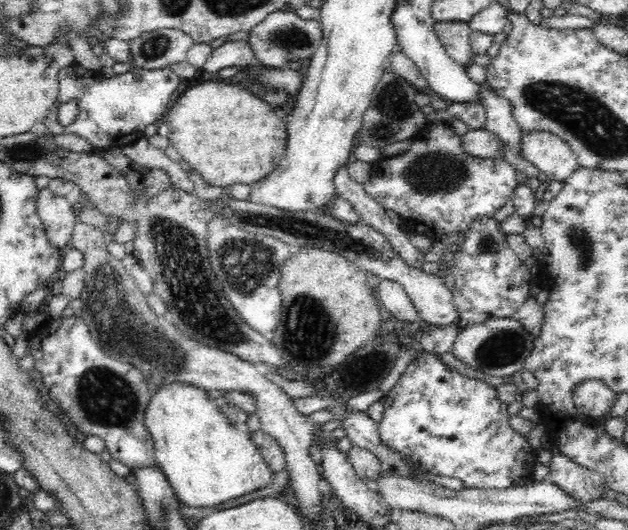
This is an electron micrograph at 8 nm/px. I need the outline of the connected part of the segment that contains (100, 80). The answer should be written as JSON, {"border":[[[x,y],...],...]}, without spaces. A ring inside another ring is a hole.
{"border":[[[77,63],[61,68],[59,71],[59,90],[55,106],[45,119],[44,125],[51,135],[70,134],[85,138],[93,149],[115,149],[135,143],[145,137],[144,131],[147,125],[156,124],[164,120],[170,110],[169,103],[173,99],[173,93],[177,87],[181,87],[183,80],[170,68],[143,69],[133,67],[126,73],[115,74],[113,77],[104,77],[100,71],[90,71]],[[77,101],[77,117],[71,125],[63,126],[58,121],[58,109],[60,105]]]}

